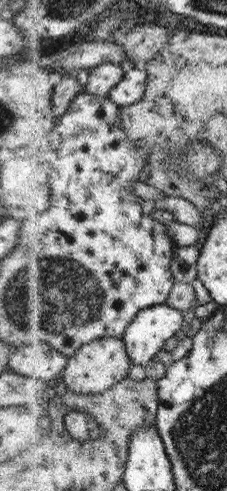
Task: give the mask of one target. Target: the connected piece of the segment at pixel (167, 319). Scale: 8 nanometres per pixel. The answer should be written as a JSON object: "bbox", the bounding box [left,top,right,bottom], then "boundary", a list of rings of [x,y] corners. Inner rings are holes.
{"bbox":[123,302,185,372],"boundary":[[[167,302],[143,310],[123,337],[133,364],[140,364],[150,372],[156,356],[166,349],[170,338],[180,335],[185,324],[182,310]]]}

